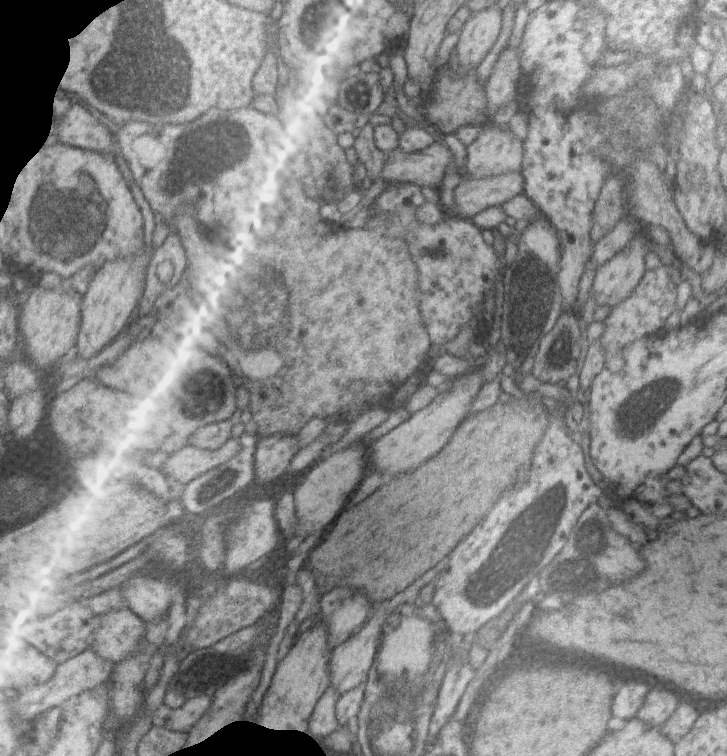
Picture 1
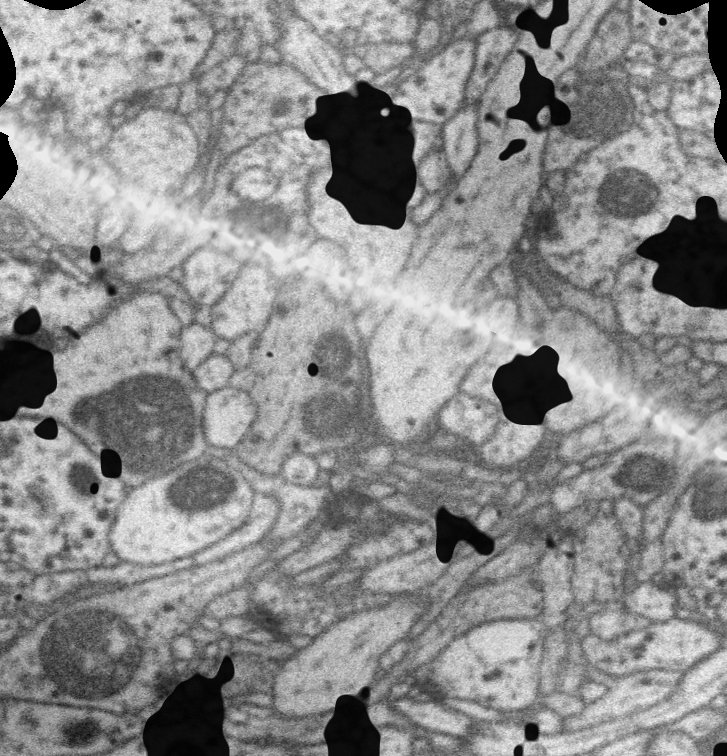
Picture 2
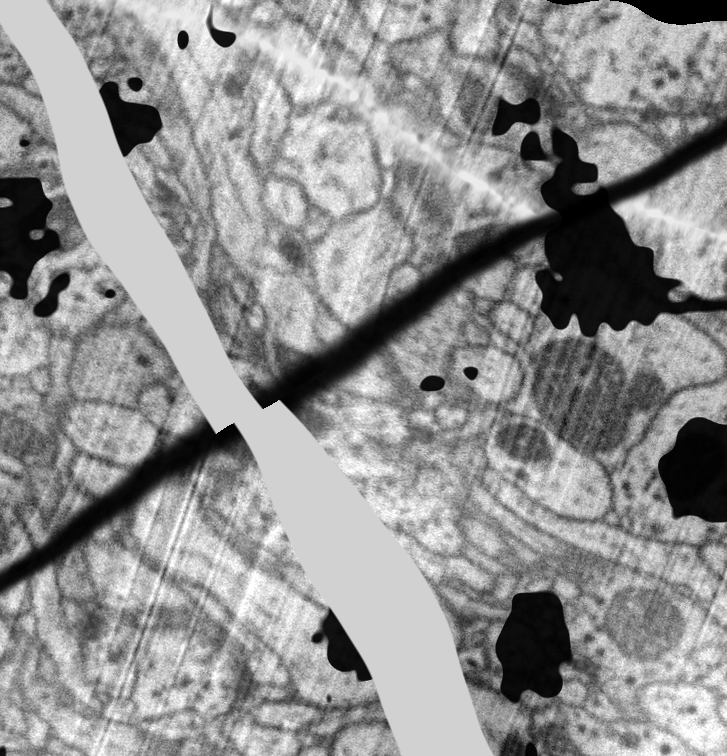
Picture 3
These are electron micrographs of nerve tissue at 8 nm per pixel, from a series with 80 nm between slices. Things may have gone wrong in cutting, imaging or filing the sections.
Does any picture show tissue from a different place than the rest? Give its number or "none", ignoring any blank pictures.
1

